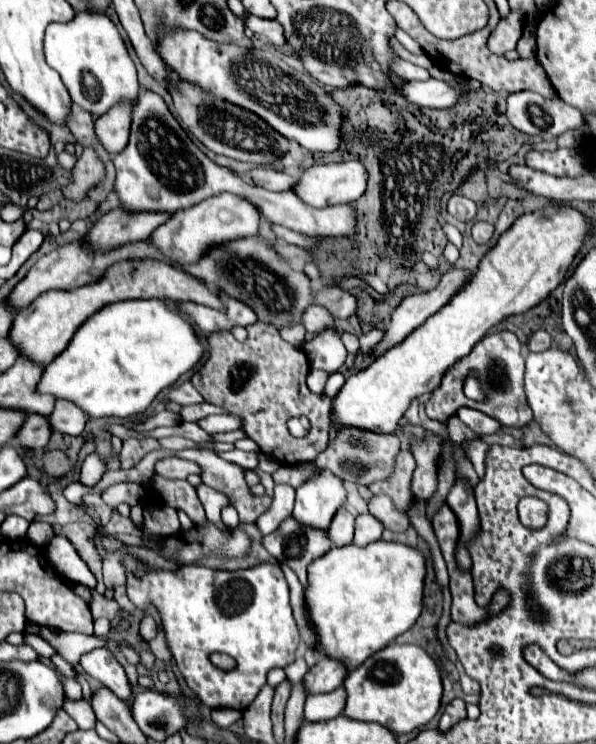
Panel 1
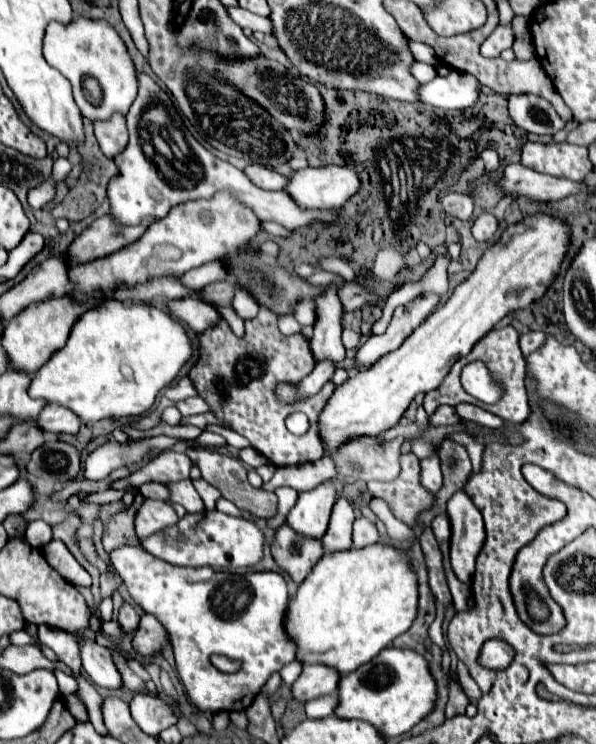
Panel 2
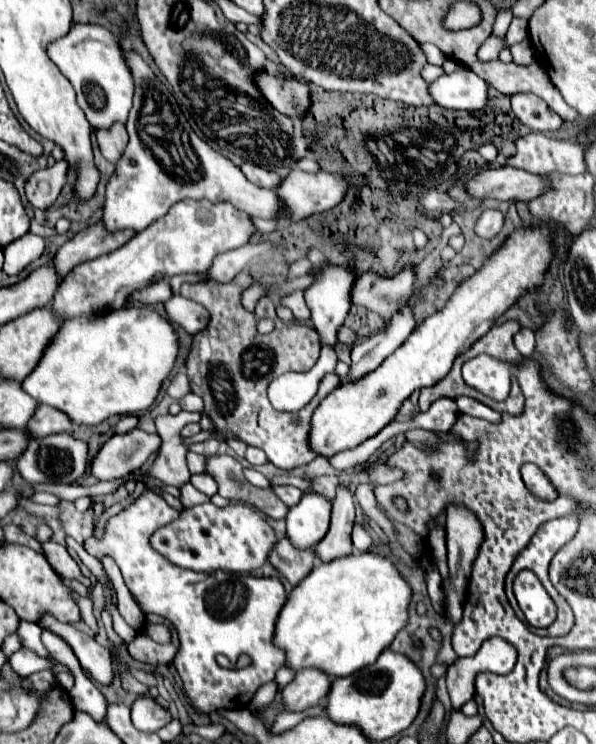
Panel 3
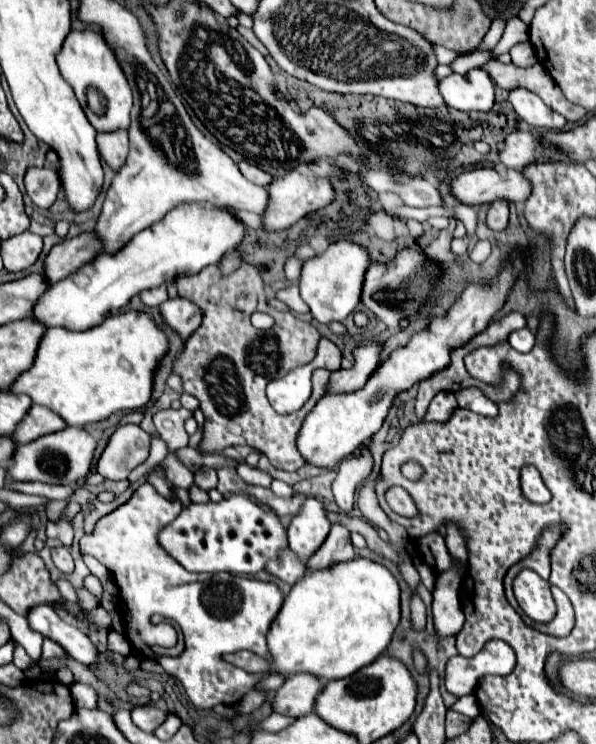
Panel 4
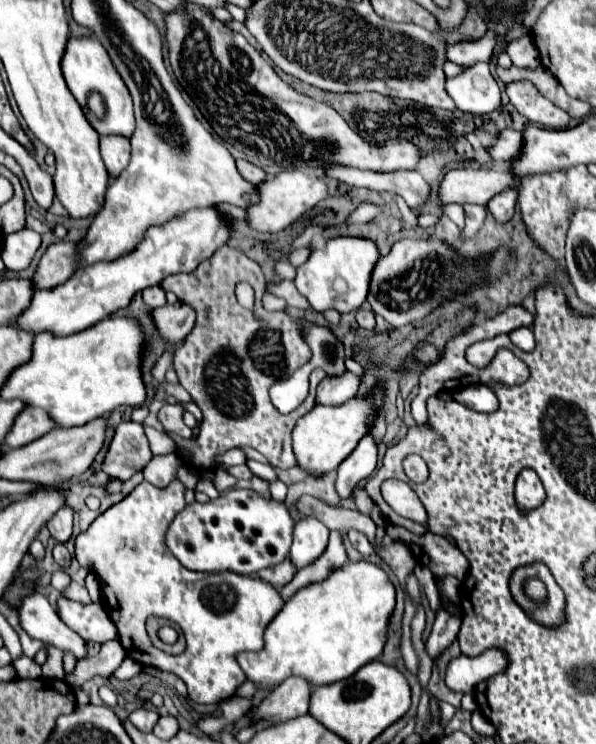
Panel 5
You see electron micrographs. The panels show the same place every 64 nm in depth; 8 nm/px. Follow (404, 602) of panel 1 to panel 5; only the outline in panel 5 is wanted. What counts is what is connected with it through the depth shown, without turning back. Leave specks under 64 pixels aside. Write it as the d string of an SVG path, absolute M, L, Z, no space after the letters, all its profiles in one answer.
M368 562L346 564L344 568L332 572L328 580L322 580L320 584L312 584L296 592L296 596L292 596L268 624L264 634L264 648L258 652L242 652L238 656L238 662L246 678L254 682L258 690L264 692L274 690L288 676L300 676L310 686L334 684L338 680L344 680L382 654L388 618L396 604L394 596L396 596L394 584L378 566Z

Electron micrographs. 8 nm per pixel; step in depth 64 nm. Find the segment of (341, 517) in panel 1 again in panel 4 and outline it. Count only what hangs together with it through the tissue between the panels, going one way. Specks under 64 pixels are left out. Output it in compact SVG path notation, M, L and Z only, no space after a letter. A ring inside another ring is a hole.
M362 448L358 456L342 460L338 476L332 484L334 500L342 512L348 512L354 506L354 492L372 474L372 468L374 468L374 458L368 448ZM332 526L326 542L320 546L320 550L308 558L306 562L306 574L326 570L334 564L348 562L354 558L354 546L350 542L350 532L344 526Z

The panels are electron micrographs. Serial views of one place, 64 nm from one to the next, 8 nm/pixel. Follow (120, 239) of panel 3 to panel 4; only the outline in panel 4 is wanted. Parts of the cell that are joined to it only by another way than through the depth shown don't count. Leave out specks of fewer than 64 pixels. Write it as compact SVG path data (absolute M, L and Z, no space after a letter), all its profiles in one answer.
M94 232L80 234L72 240L62 240L60 246L56 244L44 260L42 274L44 274L46 282L54 284L54 282L64 280L72 272L80 270L86 262L94 260L98 250L100 250L100 242Z

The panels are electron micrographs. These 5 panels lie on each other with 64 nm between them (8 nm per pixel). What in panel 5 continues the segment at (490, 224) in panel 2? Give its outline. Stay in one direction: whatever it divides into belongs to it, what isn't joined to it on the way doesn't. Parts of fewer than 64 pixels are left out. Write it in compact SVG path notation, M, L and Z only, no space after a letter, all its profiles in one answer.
M508 188L508 192L500 192L500 196L494 196L488 202L488 210L490 210L490 214L494 214L496 220L508 222L514 216L516 202L518 202L516 188Z

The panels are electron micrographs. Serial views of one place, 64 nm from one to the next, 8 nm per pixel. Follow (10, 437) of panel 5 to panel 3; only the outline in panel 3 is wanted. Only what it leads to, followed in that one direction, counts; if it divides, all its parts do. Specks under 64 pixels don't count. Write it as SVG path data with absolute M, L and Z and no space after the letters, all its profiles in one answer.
M40 404L26 424L26 432L30 438L42 438L50 434L60 434L60 432L72 432L72 422L68 416L64 416L60 410Z

